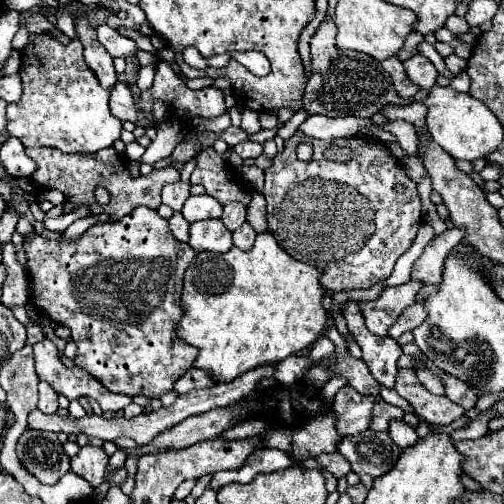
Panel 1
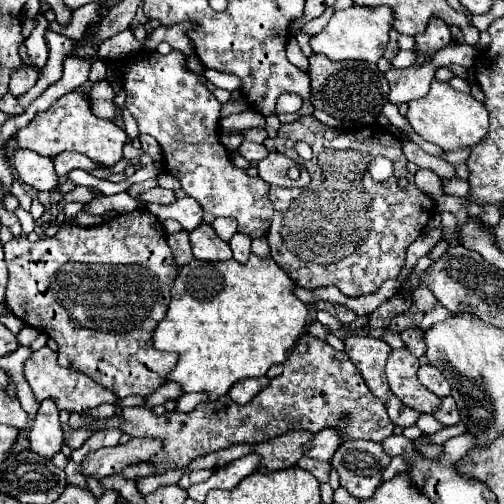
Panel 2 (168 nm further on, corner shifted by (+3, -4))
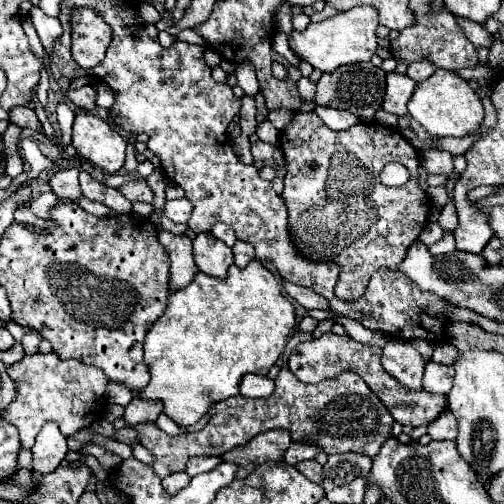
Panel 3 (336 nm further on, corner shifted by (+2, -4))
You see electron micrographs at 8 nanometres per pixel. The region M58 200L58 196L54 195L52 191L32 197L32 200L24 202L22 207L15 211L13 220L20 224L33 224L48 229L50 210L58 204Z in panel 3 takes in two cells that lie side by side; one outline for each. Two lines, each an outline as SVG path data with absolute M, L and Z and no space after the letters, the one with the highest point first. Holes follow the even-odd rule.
M52 191L45 192L39 196L32 197L32 200L24 202L22 207L28 207L36 218L42 220L50 219L50 210L54 208L54 205L58 204L58 196L54 195Z
M28 207L18 208L13 215L13 220L20 224L33 224L44 229L49 228L49 220L44 221L36 218L37 216L35 216L35 214L33 215L33 212Z

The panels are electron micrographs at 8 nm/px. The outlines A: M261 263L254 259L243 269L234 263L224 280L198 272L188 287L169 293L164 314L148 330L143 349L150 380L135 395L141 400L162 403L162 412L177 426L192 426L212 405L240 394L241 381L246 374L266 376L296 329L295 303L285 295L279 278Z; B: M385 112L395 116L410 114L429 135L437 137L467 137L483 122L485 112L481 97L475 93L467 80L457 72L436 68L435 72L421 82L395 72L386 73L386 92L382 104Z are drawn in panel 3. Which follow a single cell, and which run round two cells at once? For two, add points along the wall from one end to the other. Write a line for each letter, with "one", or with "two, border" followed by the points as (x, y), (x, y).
A: one
B: two, border (418, 82), (406, 102), (408, 113)

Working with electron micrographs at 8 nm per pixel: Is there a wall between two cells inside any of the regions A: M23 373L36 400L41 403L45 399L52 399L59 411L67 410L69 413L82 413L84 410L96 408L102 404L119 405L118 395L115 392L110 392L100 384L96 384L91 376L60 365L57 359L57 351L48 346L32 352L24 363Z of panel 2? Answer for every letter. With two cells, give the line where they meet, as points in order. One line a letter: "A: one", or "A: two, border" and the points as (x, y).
A: one

